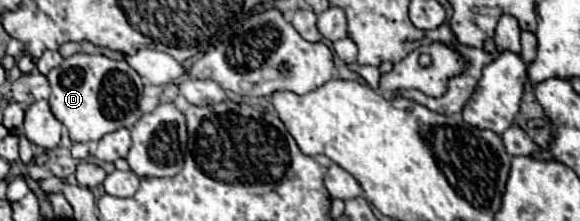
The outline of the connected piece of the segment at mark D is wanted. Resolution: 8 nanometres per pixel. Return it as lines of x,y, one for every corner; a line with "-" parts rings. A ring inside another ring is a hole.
76,53
66,57
62,65
48,73
52,89
50,109
54,117
68,127
72,141
100,141
106,133
114,133
122,127
130,129
142,115
138,111
138,79
140,77
126,61
112,61
104,55

